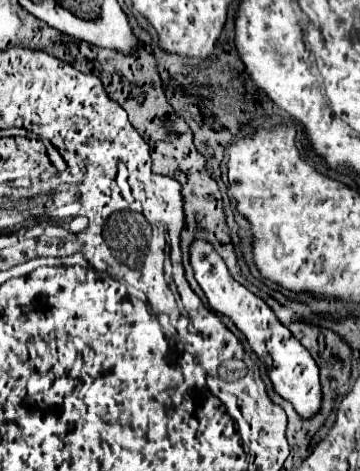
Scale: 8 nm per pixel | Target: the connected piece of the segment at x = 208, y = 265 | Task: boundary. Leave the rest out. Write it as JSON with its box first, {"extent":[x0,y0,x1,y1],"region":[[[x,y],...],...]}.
{"extent":[191,241,323,421],"region":[[[205,241],[193,243],[191,265],[195,271],[197,283],[201,285],[201,289],[205,291],[209,299],[209,305],[235,323],[235,327],[247,337],[251,351],[263,361],[267,375],[273,383],[273,391],[279,397],[291,401],[297,415],[303,421],[313,419],[321,411],[323,391],[321,391],[321,381],[319,381],[319,369],[313,357],[309,355],[309,351],[293,337],[293,333],[289,333],[289,329],[285,329],[285,325],[281,325],[281,321],[277,321],[275,313],[261,297],[245,289],[241,283],[237,283],[229,275],[229,269],[225,267],[223,259],[213,251],[209,243]]]}

